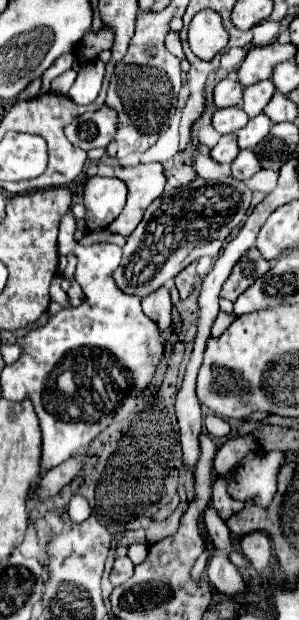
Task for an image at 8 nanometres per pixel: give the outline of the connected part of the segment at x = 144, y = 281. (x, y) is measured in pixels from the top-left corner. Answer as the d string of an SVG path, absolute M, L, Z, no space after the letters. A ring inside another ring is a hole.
M233 176L219 180L193 180L185 186L163 192L145 210L143 220L123 246L123 260L113 272L117 288L125 294L139 298L149 296L161 288L167 280L173 280L185 266L199 260L201 256L217 258L227 236L239 226L251 204L251 190L245 182ZM199 190L225 190L225 192L199 192Z

